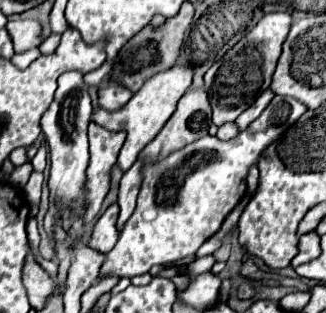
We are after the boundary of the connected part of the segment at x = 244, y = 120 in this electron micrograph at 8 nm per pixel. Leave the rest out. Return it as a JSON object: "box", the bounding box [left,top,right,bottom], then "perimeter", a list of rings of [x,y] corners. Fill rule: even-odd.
{"box":[234,89,274,131],"perimeter":[[[266,89],[266,91],[264,91],[264,93],[262,93],[262,95],[244,111],[244,113],[240,113],[238,119],[234,121],[234,123],[238,125],[238,131],[244,131],[244,129],[246,129],[246,127],[248,127],[264,109],[266,109],[266,105],[270,103],[272,97],[274,97],[274,93],[270,93],[270,89]]]}

